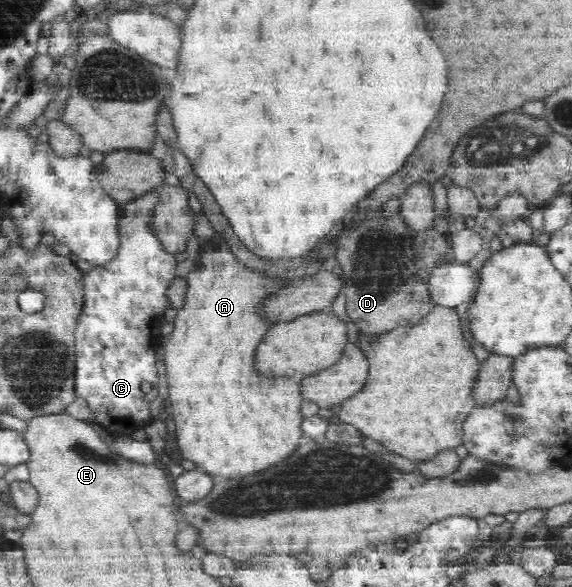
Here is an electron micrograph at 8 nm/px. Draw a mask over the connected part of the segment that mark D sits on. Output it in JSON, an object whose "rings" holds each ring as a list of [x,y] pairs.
{"rings":[[[401,211],[393,216],[384,216],[381,212],[370,215],[359,222],[351,233],[342,236],[334,252],[342,277],[343,290],[347,297],[345,309],[359,330],[381,334],[396,326],[413,326],[422,322],[435,307],[431,301],[427,286],[430,273],[442,264],[452,262],[454,251],[444,234],[436,230],[412,230]]]}

